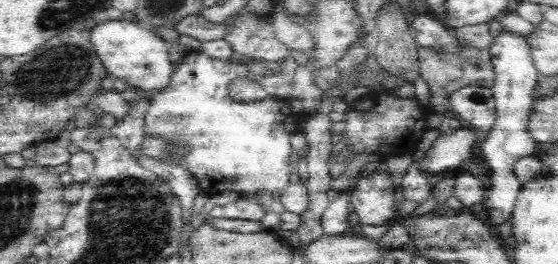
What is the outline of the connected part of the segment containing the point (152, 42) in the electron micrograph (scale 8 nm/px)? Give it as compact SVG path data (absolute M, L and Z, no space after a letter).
M102 17L90 29L90 40L108 75L127 83L127 86L152 94L159 93L171 83L174 67L167 49L168 43L161 41L157 33L145 31L133 21L106 20Z

